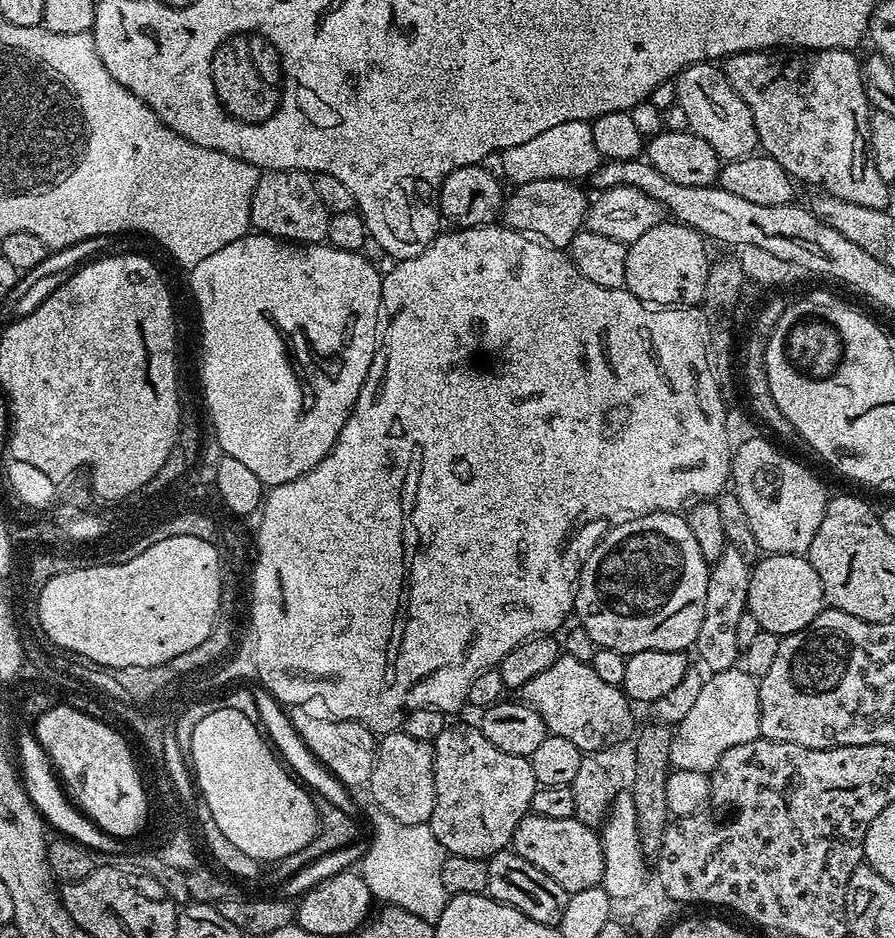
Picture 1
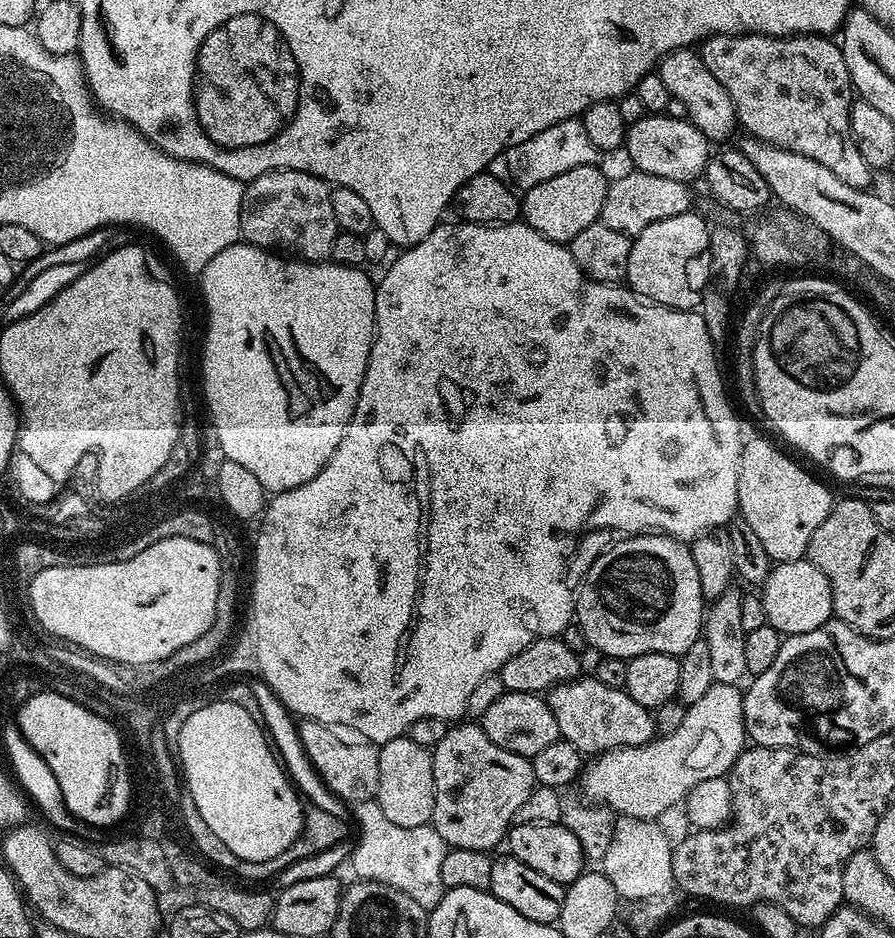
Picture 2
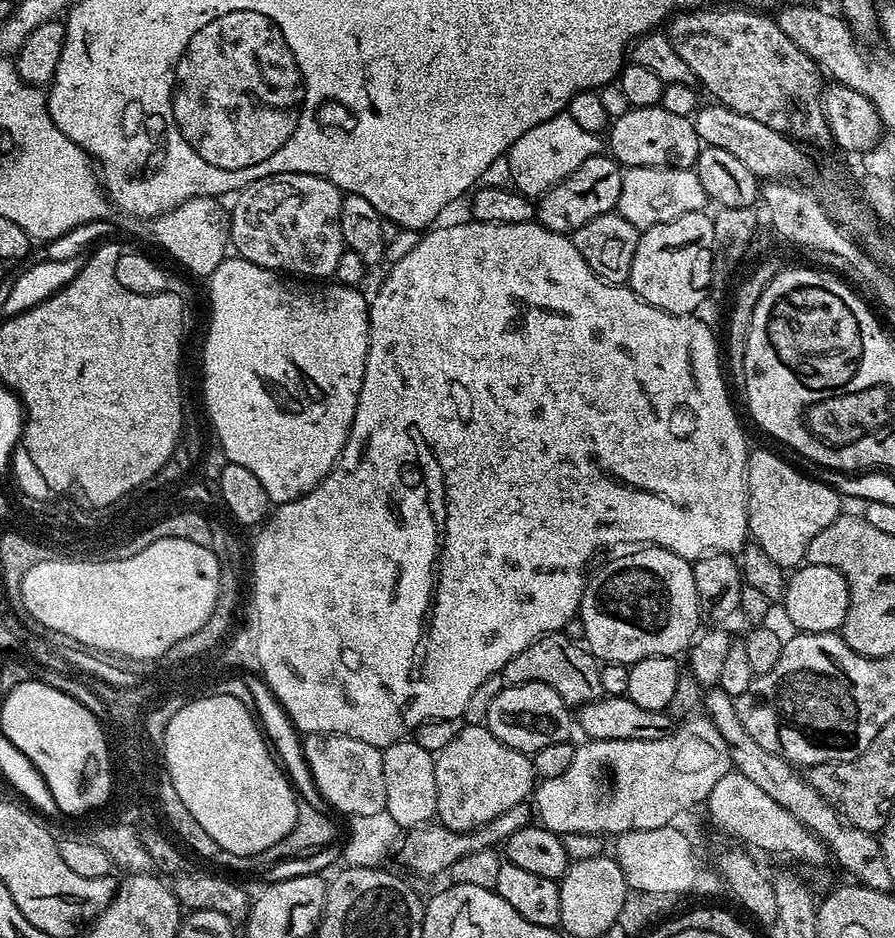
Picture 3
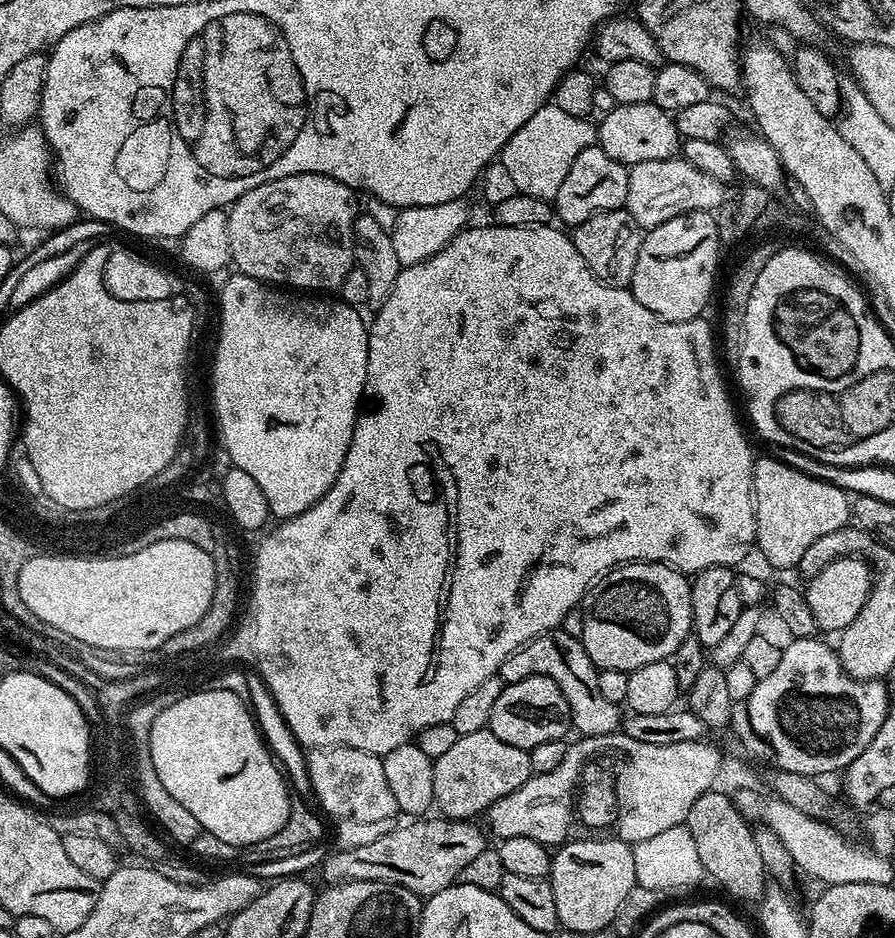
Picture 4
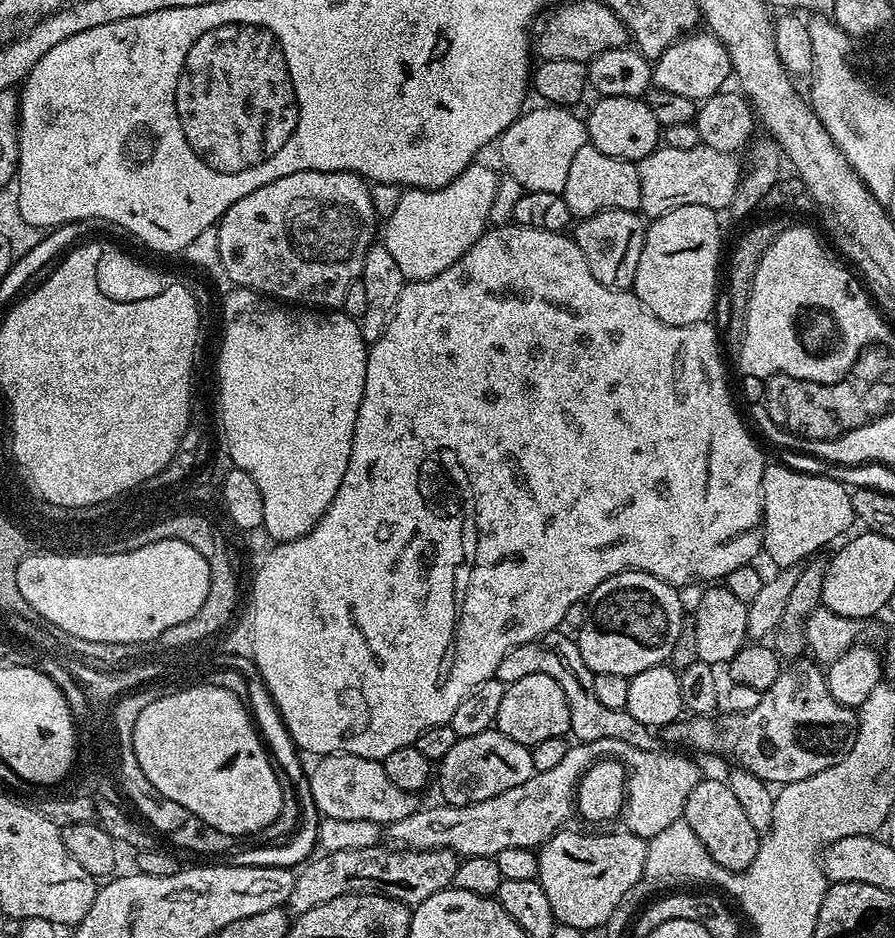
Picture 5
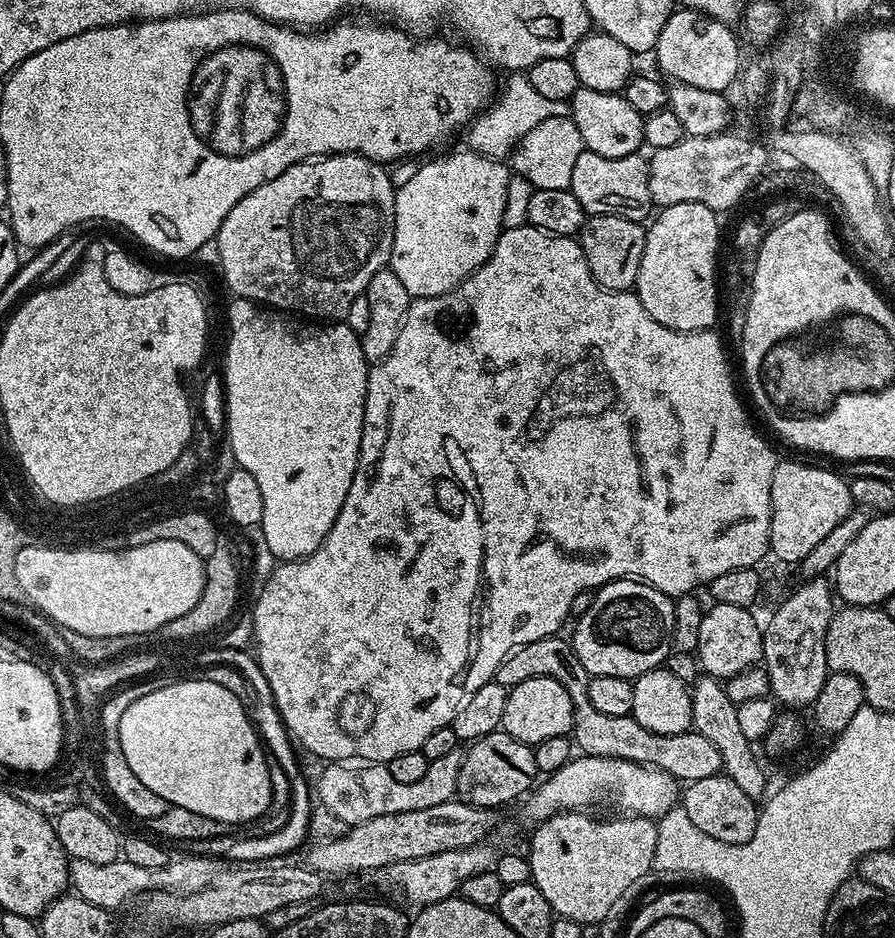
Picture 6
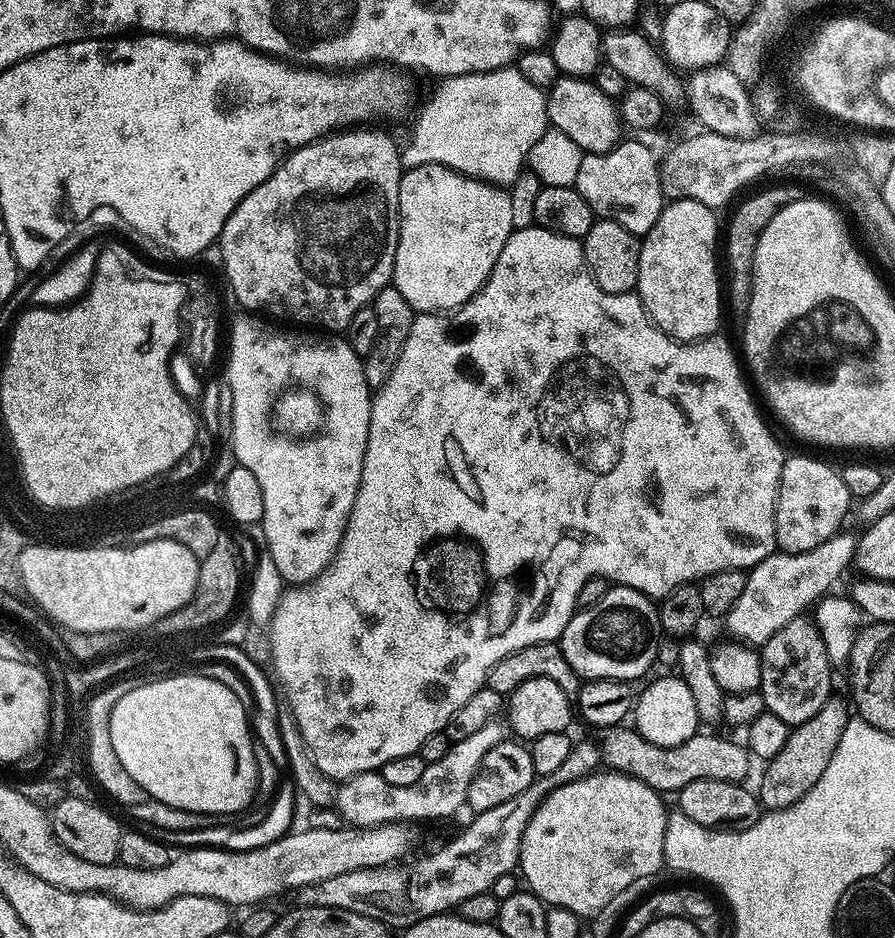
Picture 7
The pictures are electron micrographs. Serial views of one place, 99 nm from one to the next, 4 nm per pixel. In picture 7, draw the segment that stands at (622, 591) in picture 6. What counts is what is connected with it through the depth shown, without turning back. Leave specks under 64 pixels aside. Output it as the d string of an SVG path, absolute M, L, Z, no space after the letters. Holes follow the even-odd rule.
M612 586L596 605L572 613L558 643L566 662L584 680L636 682L654 668L661 641L660 610L653 597L633 588Z

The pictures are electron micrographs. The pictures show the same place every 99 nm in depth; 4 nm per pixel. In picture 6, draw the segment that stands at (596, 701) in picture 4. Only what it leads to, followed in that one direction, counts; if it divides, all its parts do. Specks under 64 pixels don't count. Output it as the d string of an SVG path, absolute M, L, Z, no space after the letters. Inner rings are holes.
M557 634L547 636L538 642L523 644L503 660L496 671L495 683L506 689L518 686L518 682L526 682L526 678L554 678L570 694L572 703L571 739L575 747L586 756L601 756L602 758L622 758L630 762L645 764L668 772L677 782L691 782L698 778L710 778L723 769L724 763L718 754L718 746L714 742L702 738L694 730L682 734L654 734L654 730L646 730L630 716L617 718L611 714L601 714L590 703L588 693L589 675L586 666L578 662L578 654L572 649L567 639Z

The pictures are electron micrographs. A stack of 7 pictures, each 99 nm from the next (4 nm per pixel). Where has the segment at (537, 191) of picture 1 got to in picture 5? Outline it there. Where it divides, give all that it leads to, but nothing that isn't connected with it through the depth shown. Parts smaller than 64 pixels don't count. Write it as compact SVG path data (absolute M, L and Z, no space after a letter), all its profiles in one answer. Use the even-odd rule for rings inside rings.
M584 144L578 150L574 162L570 162L570 174L562 193L566 206L570 206L573 217L592 216L595 212L617 208L637 211L640 206L640 183L636 164L630 160L602 154L593 144Z

